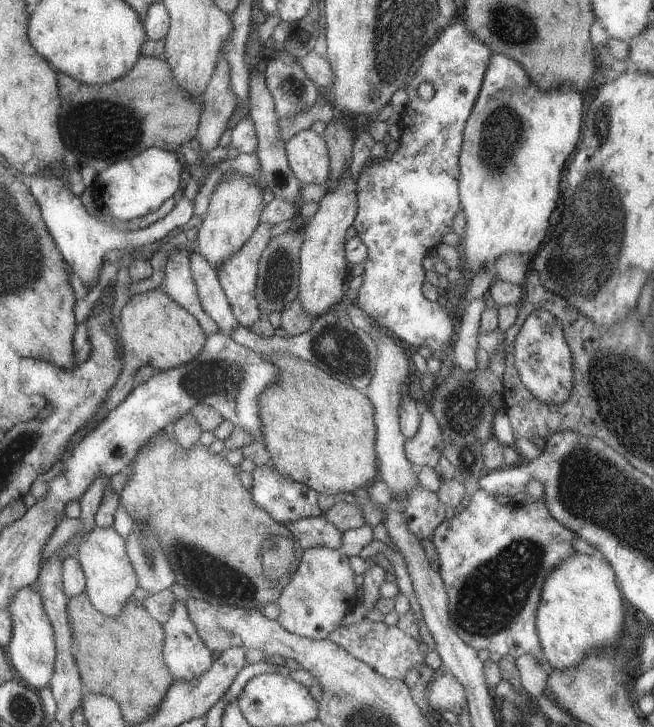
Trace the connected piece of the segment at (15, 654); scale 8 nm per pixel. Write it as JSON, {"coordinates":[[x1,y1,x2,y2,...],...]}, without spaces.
{"coordinates":[[30,584,22,586,20,590,14,592,14,598,6,610,10,612,10,618,12,618,12,636,7,648,13,670,16,670,28,687,37,691,42,690,44,686,49,686,52,672,54,672,56,641,54,628,46,614,39,590,34,590]]}

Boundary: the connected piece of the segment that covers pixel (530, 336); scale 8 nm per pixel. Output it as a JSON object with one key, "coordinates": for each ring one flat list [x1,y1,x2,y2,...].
{"coordinates":[[550,311,531,312,516,336,514,360,522,384,538,402,560,406,570,398,573,389,572,357,562,322]]}

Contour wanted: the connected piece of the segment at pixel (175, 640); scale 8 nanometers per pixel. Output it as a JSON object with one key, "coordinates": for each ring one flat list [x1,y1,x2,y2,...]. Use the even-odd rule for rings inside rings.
{"coordinates":[[176,602,172,616,163,627,164,662,175,681,194,682,210,670,214,662,212,652,198,636,184,603]]}

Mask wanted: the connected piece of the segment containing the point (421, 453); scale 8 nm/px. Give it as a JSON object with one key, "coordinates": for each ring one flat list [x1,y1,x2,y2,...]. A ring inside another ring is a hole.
{"coordinates":[[428,408,421,414,421,423,416,436,408,438,404,444,406,458,416,466,417,469,424,466,438,469,438,458,442,456,442,432,436,416]]}

